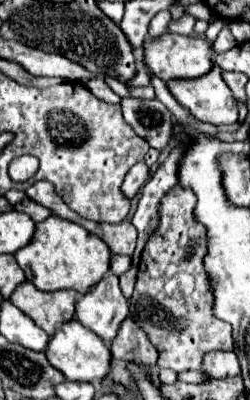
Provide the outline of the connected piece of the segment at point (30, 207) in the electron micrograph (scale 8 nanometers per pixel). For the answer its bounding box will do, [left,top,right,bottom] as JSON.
[16,198,52,222]

